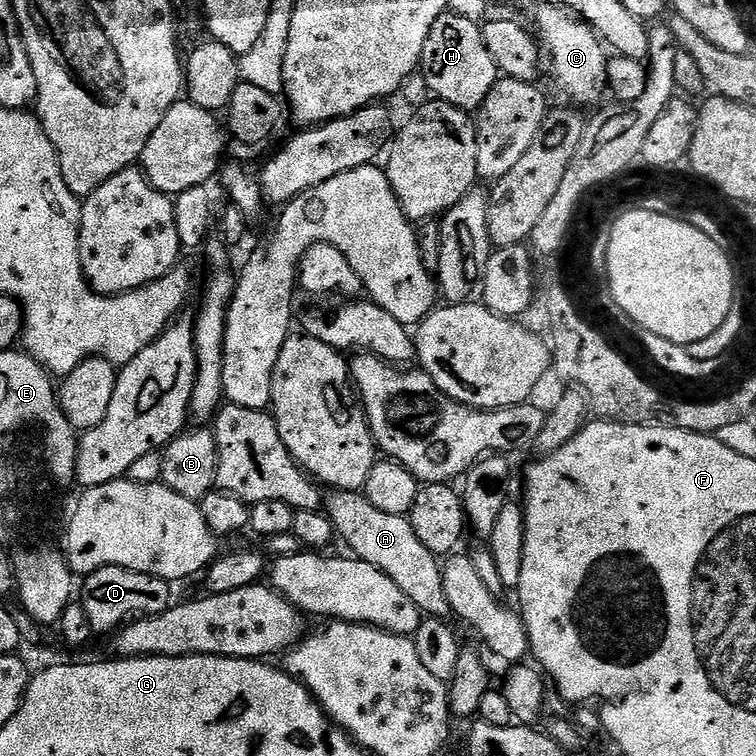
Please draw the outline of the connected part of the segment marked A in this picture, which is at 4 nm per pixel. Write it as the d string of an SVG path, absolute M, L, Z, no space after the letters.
M332 490L323 497L322 508L332 521L332 531L337 537L344 539L351 555L357 560L370 562L386 578L390 578L410 597L410 602L418 606L421 613L432 618L444 618L450 609L446 602L446 594L442 590L442 564L436 555L426 546L418 534L414 534L414 526L407 516L386 514L374 506L360 492L342 492Z

